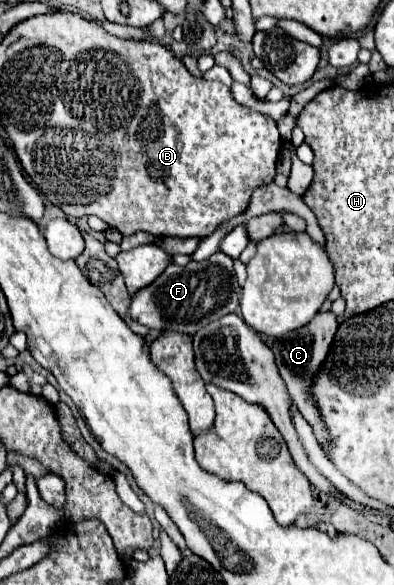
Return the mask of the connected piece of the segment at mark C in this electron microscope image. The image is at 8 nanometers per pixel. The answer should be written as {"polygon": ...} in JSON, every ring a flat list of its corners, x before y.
{"polygon":[[326,310,326,312,318,312,314,316,314,320,310,320,304,328,292,332,292,334,286,334,284,338,278,338,272,346,274,350,274,356,276,356,276,366,280,370,280,376,286,384,286,390,290,394,290,398,296,402,298,410,302,412,302,416,310,422,312,430,314,430,314,436,318,442,326,442,326,430,324,430,324,424,322,420,318,418,318,410,316,406,310,402,310,396,308,396,308,386,310,386,310,378,314,378,314,374,318,372,318,366,324,362,326,354,328,354,328,348,334,340,334,334,336,334,336,328,338,328,338,320,334,316,334,312]]}

